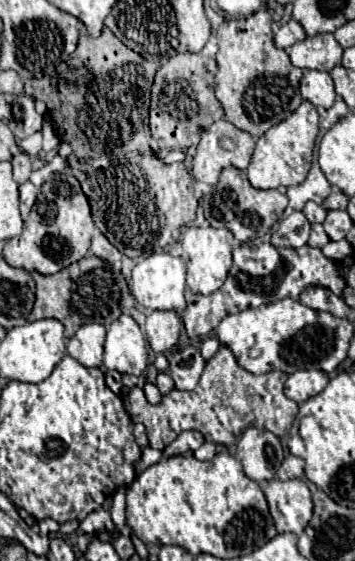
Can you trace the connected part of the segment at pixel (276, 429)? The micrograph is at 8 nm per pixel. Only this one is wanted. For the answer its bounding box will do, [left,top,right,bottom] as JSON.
[126,345,298,451]

